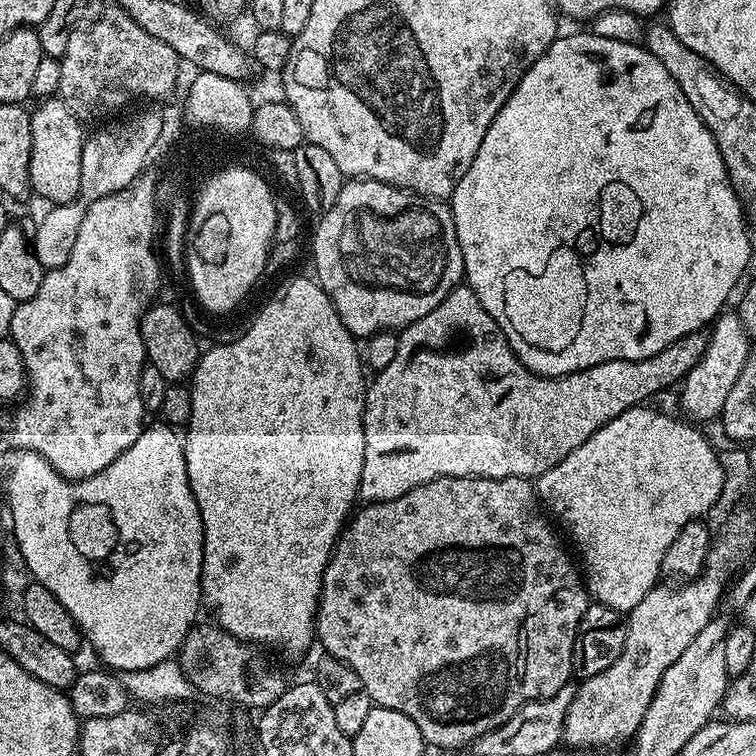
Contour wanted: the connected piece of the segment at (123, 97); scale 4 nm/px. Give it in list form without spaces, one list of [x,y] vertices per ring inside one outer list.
[[[119,6],[105,7],[104,13],[83,32],[75,32],[66,46],[66,54],[59,57],[62,66],[62,82],[58,93],[59,99],[82,122],[100,120],[111,112],[127,106],[131,100],[160,100],[168,96],[176,88],[176,79],[180,76],[182,61],[179,56],[166,46],[166,42],[154,38],[154,34],[146,34],[130,14],[126,14]]]

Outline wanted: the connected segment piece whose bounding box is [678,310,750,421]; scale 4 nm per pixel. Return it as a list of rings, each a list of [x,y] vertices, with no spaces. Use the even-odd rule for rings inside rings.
[[[725,310],[716,317],[707,333],[708,345],[702,354],[702,358],[690,370],[682,381],[679,389],[683,415],[696,420],[715,421],[721,410],[724,409],[726,398],[738,382],[738,374],[742,374],[742,366],[746,366],[746,358],[750,347],[748,331],[744,329],[744,322],[740,318],[739,311]],[[696,419],[696,420],[695,420]]]

